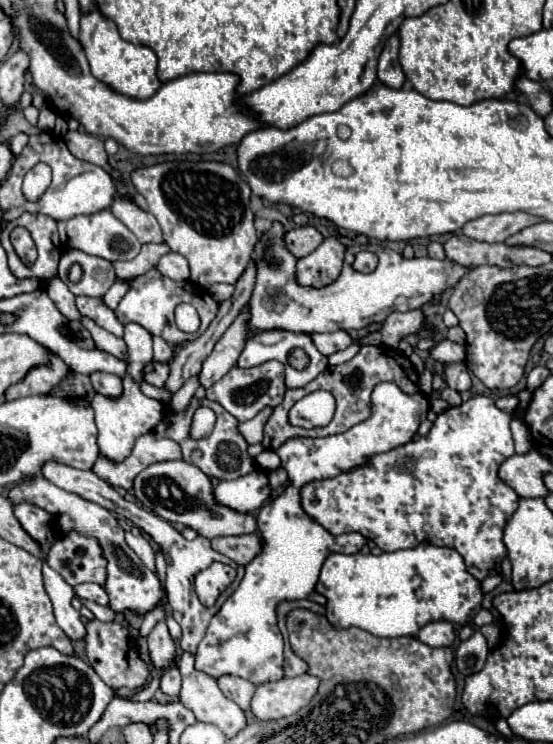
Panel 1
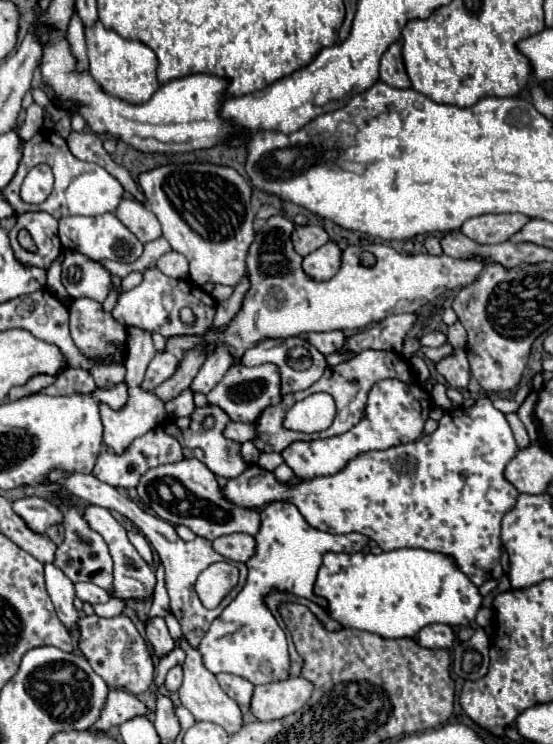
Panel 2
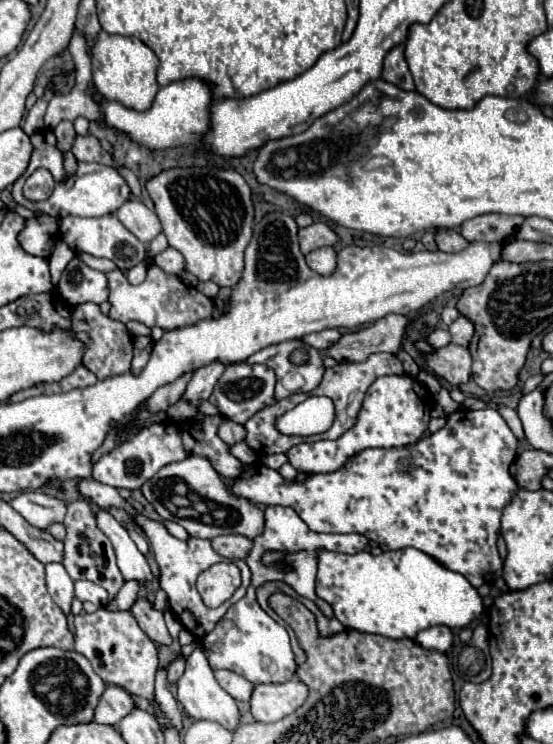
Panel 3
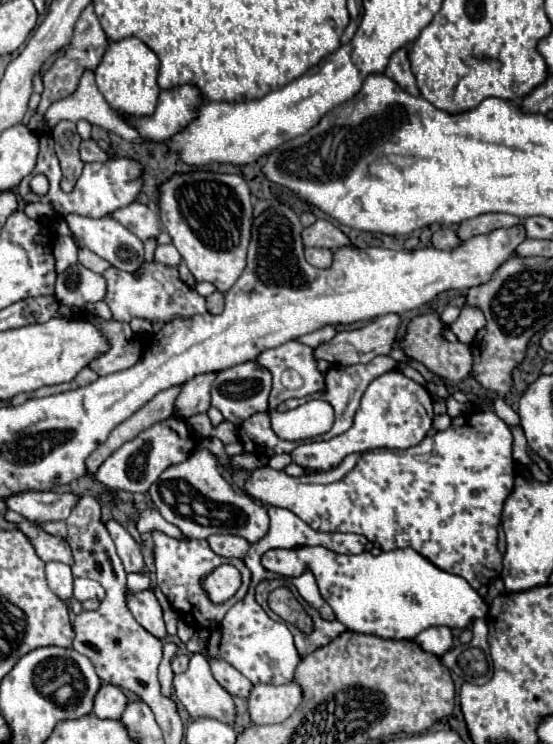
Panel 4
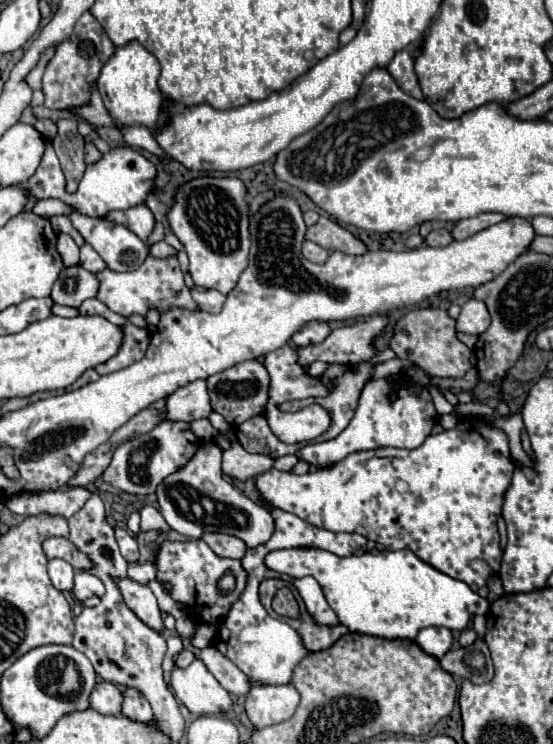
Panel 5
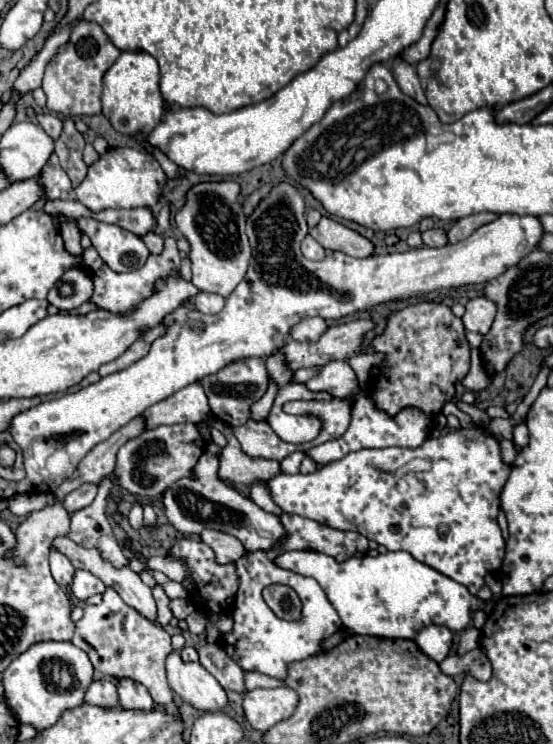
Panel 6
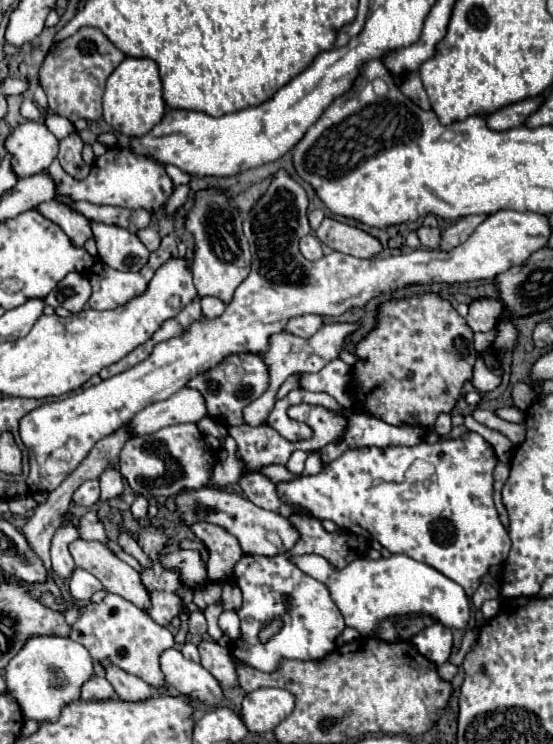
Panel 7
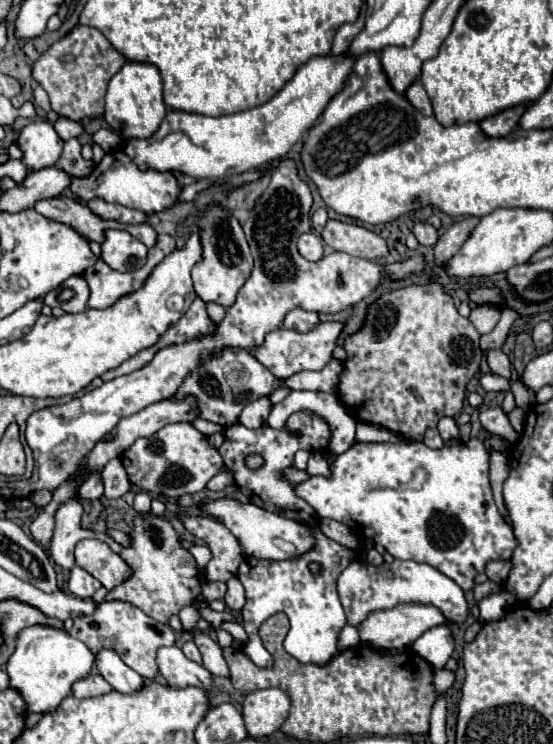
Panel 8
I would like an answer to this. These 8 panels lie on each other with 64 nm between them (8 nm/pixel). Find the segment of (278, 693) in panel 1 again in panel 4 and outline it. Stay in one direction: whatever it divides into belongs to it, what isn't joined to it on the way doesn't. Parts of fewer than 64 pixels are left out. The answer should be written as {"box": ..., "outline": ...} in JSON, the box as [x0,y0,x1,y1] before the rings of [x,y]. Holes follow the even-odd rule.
{"box":[248,682,302,724],"outline":[[[296,682],[274,686],[256,684],[248,696],[248,714],[254,724],[284,722],[300,704],[302,690]]]}

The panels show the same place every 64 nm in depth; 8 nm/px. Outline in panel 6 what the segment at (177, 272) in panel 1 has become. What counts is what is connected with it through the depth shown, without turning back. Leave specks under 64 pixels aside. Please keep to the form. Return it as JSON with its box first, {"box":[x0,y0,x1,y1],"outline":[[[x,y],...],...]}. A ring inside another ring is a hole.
{"box":[142,232,164,254],"outline":[[[148,232],[148,234],[144,234],[144,236],[142,236],[142,240],[144,240],[144,244],[148,246],[148,250],[150,250],[152,254],[160,252],[160,248],[164,246],[164,238],[162,238],[162,236],[158,236],[156,232]]]}

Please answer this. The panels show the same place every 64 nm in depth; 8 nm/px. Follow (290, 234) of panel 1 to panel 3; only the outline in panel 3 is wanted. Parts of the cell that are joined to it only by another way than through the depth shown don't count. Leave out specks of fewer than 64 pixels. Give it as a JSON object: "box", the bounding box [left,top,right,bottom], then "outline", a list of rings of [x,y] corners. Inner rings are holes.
{"box":[298,222,340,254],"outline":[[[314,222],[306,228],[300,228],[298,236],[300,236],[300,250],[304,254],[308,254],[316,248],[322,248],[322,246],[334,246],[340,240],[338,234],[324,222]]]}

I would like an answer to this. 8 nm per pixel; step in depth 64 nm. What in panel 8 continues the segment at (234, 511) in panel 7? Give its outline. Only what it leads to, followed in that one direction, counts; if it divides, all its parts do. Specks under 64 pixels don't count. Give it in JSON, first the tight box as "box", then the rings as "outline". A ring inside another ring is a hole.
{"box":[204,500,316,560],"outline":[[[208,500],[204,506],[204,512],[212,518],[220,520],[242,544],[246,556],[254,558],[266,558],[266,560],[290,560],[298,558],[306,552],[310,552],[316,544],[316,536],[310,528],[304,524],[298,524],[294,520],[284,520],[282,516],[276,516],[272,512],[264,512],[262,508],[256,508],[254,504],[240,504],[236,500]]]}

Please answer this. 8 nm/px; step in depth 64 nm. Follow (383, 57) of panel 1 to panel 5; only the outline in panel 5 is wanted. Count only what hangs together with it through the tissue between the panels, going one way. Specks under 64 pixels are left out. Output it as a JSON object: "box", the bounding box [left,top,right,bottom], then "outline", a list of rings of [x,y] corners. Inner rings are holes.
{"box":[386,50,424,100],"outline":[[[400,50],[392,62],[388,64],[386,68],[392,78],[396,80],[396,84],[400,84],[400,88],[404,92],[408,92],[410,96],[414,96],[416,100],[424,100],[424,94],[420,90],[420,84],[418,84],[418,78],[416,78],[416,72],[414,72],[414,58],[410,54],[410,50]]]}

